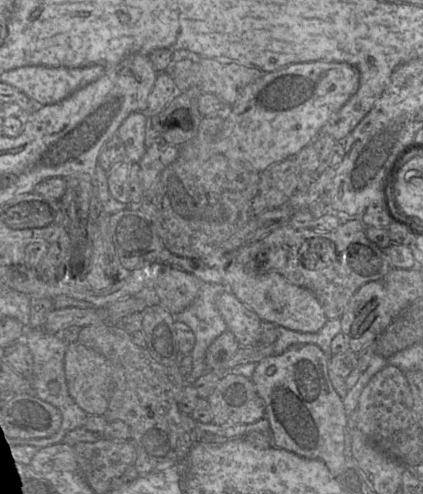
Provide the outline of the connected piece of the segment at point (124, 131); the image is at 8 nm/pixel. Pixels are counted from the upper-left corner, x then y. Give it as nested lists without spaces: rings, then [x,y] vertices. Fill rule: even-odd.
[[[135,111],[117,129],[116,135],[124,143],[126,160],[129,162],[139,162],[145,153],[147,118],[148,116],[145,112]]]

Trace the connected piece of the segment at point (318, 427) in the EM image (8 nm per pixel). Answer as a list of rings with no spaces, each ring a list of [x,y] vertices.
[[[315,344],[293,346],[282,354],[269,356],[259,362],[252,374],[258,394],[264,400],[273,445],[310,460],[321,460],[336,477],[345,463],[345,437],[348,432],[343,399],[335,391],[328,376],[329,359]]]

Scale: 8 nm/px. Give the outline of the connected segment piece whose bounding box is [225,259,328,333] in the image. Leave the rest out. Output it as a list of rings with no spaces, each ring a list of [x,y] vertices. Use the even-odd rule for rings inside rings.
[[[234,259],[225,268],[225,283],[227,289],[264,322],[273,322],[294,331],[315,333],[328,320],[323,307],[312,291],[289,282],[279,272],[250,272]]]

